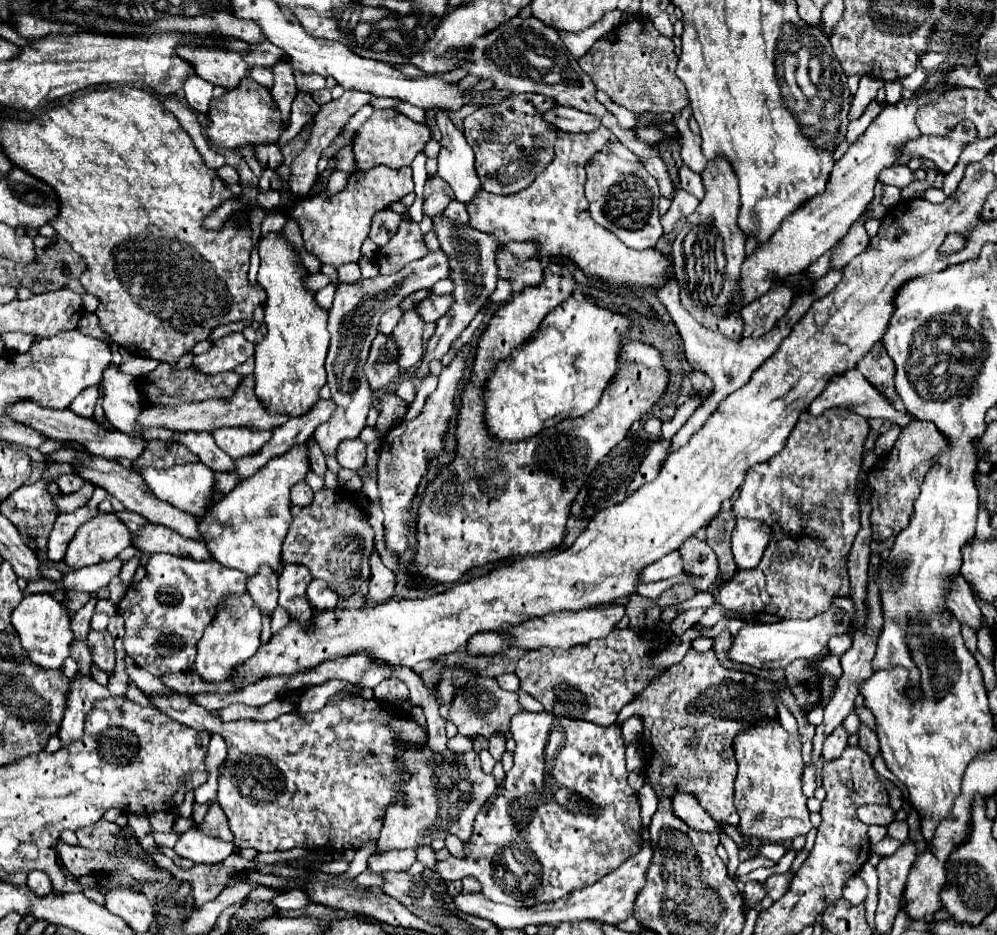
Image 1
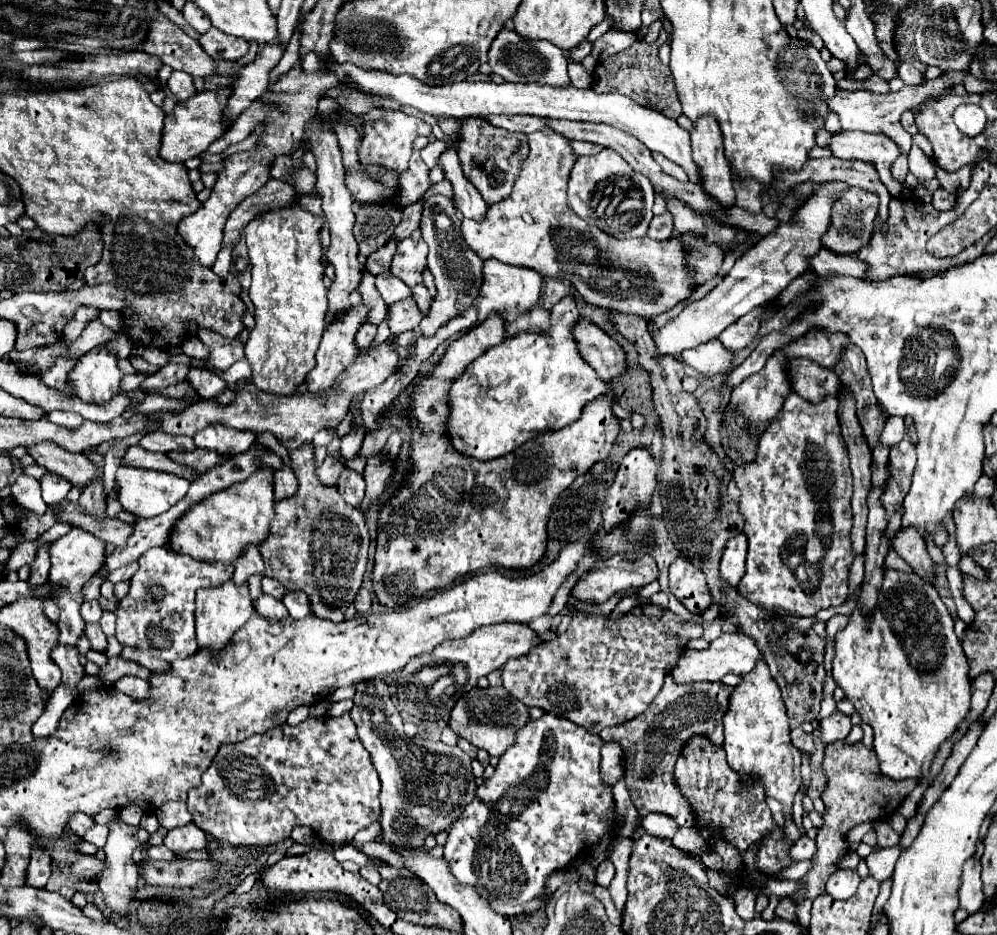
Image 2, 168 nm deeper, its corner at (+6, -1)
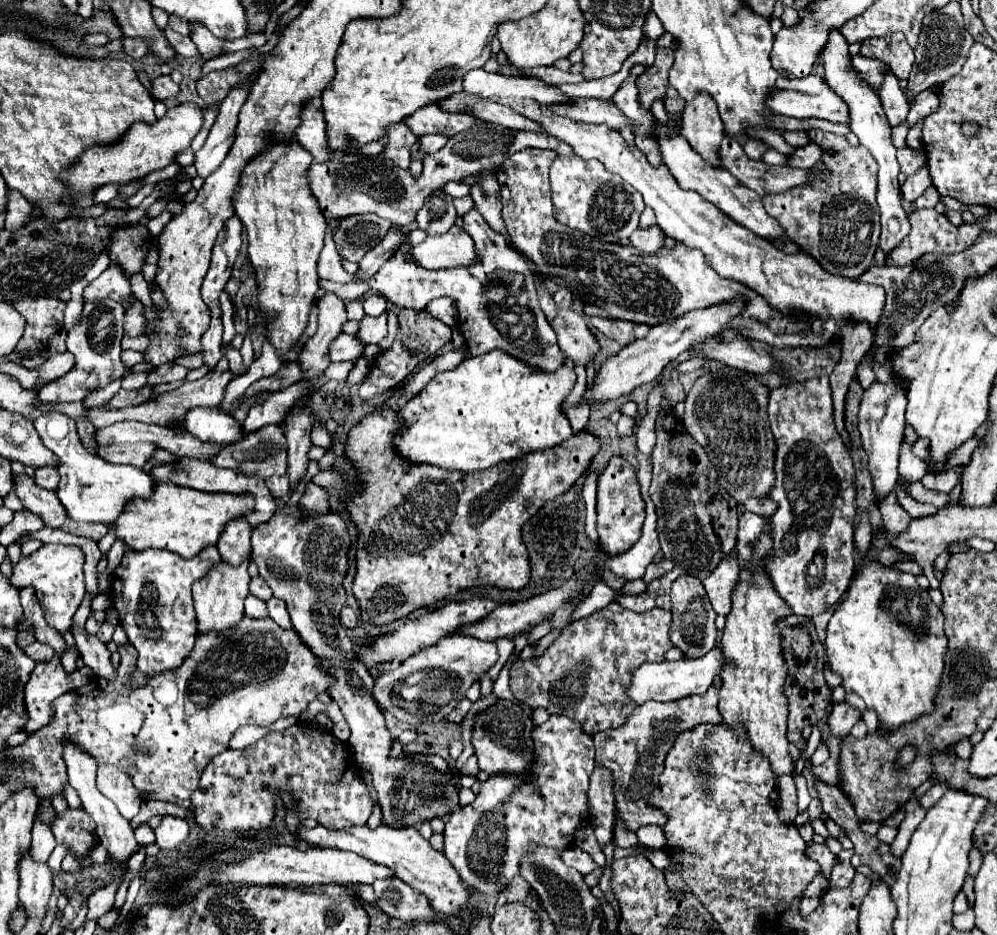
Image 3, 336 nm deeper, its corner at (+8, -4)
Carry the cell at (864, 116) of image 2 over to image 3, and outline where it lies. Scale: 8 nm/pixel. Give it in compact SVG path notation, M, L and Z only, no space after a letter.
M807 75L803 79L779 79L775 81L775 93L771 93L771 111L787 117L815 117L815 119L827 119L833 123L849 123L849 111L847 103L817 75Z

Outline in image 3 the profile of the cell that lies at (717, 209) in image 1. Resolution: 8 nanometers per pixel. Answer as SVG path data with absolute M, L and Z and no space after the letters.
M699 93L699 97L691 101L691 105L685 105L681 119L683 119L681 135L705 161L719 167L717 149L725 133L723 121L719 121L719 111L715 109L715 101L711 101L707 93Z

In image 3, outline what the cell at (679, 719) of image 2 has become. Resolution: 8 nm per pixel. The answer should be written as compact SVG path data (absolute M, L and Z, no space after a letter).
M717 687L707 689L703 695L683 697L671 703L655 703L647 701L641 707L635 707L633 713L625 719L623 725L607 731L599 731L593 735L595 739L595 763L607 767L615 777L615 809L625 829L635 831L643 825L663 825L665 815L647 805L651 791L657 785L659 775L663 773L663 761L669 753L673 741L681 731L693 729L701 723L721 723L721 715L717 709Z

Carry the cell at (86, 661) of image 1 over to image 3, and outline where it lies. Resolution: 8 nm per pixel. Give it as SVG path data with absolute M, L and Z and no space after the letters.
M41 545L39 551L35 551L31 555L21 555L19 561L13 563L13 575L9 581L11 581L11 585L15 585L15 589L33 587L35 595L43 607L45 621L53 629L63 633L63 631L71 629L71 619L85 595L83 563L85 563L85 557L79 547Z

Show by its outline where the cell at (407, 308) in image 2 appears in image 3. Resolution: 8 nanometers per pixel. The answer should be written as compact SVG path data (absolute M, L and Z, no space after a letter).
M379 315L379 317L363 317L359 323L359 331L355 333L355 337L359 339L359 343L371 345L371 343L379 343L383 337L387 335L387 315Z

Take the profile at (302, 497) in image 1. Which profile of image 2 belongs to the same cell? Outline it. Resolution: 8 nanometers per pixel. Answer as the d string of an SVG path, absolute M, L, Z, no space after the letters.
M283 466L275 472L275 498L293 498L297 494L297 478L291 468Z

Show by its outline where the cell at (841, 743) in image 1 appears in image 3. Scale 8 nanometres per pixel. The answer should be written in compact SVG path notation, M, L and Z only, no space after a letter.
M841 701L841 703L833 703L833 711L831 711L827 723L835 735L849 735L851 727L859 719L861 719L859 709L851 707L847 701Z

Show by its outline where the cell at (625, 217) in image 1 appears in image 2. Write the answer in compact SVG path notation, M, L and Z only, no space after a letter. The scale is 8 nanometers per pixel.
M605 148L595 156L577 158L569 178L569 204L587 224L613 238L645 238L653 218L653 184L637 174L617 152Z

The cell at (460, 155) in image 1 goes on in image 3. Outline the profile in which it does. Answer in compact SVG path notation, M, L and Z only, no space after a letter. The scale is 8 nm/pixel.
M471 209L463 217L463 229L475 241L477 249L475 253L479 253L479 261L467 267L469 273L465 279L473 281L461 281L459 285L463 283L477 283L477 285L455 287L457 283L453 283L451 297L459 311L459 331L467 341L469 353L483 355L491 349L501 349L505 353L511 353L511 357L519 357L533 369L543 369L543 371L559 369L565 363L565 357L557 345L555 331L547 323L537 303L537 293L529 263L523 257L519 257L517 251L507 247L505 239L485 223L479 211Z

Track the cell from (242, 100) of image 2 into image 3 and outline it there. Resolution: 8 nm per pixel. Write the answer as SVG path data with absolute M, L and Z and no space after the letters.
M245 87L233 89L227 99L221 105L219 117L211 127L211 133L205 141L205 145L201 147L201 151L195 153L195 167L197 167L197 175L199 177L209 177L225 159L227 151L231 149L233 137L235 137L235 127L237 127L237 115L239 109L243 105L243 101L247 99L249 91Z

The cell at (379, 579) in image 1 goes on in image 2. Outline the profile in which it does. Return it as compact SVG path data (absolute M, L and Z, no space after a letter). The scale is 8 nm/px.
M361 588L359 594L357 594L357 598L355 598L355 608L357 608L357 612L359 612L359 614L369 614L371 602L373 602L371 592L365 590L365 588Z

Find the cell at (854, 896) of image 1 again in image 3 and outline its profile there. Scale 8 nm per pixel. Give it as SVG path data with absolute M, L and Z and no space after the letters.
M841 861L833 867L833 873L831 873L831 885L833 887L847 887L851 881L853 881L853 875L855 875L855 869L849 861Z

